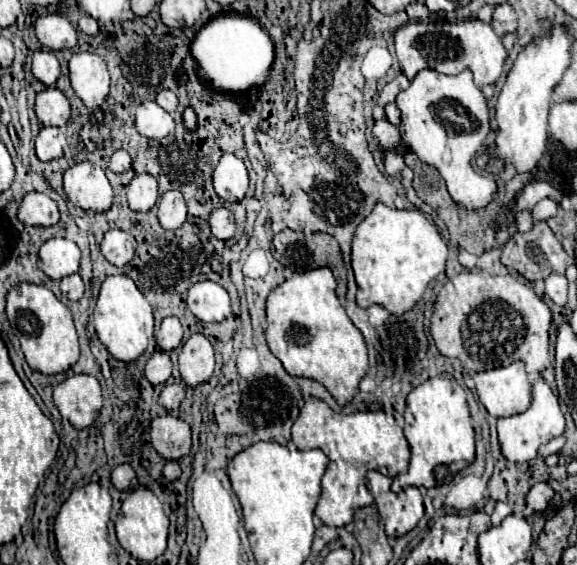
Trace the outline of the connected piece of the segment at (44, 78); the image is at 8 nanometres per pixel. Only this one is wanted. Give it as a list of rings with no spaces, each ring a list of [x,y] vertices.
[[[38,50],[32,58],[32,74],[36,80],[40,80],[46,86],[54,86],[60,76],[60,64],[58,58],[52,52]]]

